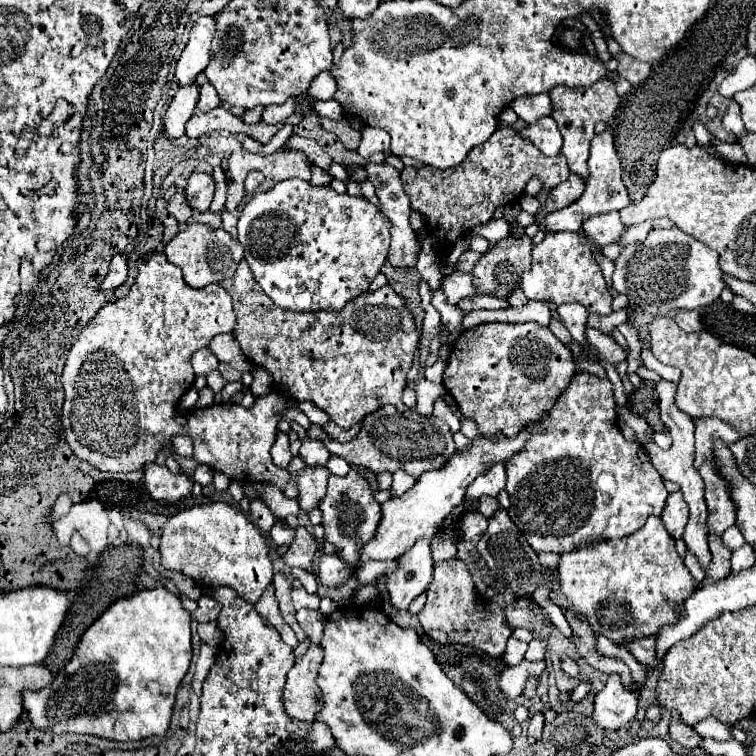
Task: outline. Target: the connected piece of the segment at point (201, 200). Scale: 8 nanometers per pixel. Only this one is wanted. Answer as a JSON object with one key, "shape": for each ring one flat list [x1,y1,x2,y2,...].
{"shape":[[193,172,185,186,185,196,191,208,195,210,207,210,215,194,215,178,207,172]]}

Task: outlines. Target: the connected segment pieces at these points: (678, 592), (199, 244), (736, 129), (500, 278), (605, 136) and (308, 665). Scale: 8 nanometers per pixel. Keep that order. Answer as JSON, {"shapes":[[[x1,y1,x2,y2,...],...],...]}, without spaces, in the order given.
{"shapes":[[[657,516,647,518,645,526,631,536,561,554,557,570,561,588,551,592,551,600,561,608,581,612,595,634,603,634,615,644,623,638,653,636,661,622,673,622,673,606,697,588,675,548,675,540]],[[189,224,173,240,167,242,163,252,171,264,183,270,183,278,191,288,205,288,213,282,231,278,243,258,243,246,237,240,233,240,223,228,215,230,207,224]],[[735,100,729,102,725,114,723,114,723,130,727,134,733,134,735,138,741,138,747,130,745,130,745,124,743,124,743,118,741,118,741,110,739,110,739,104]],[[509,236,505,240,499,240,493,248,489,248,479,262,473,266,473,286,475,294,483,296,497,296,507,300,511,292,515,292,521,286,521,276,531,266,531,238,529,236]],[[607,124,607,128,601,134,595,134,595,138,591,140,591,156,589,156,587,164,589,164,589,176,587,176,585,192,581,194,579,200,565,206,563,210,555,210,555,212,547,214,547,218,545,218,547,230,551,230,551,232,561,232,561,230,579,232,585,218,613,212,613,210,621,210,629,204,629,196,627,196,627,190,621,180,621,162,617,158,617,150,613,144,613,126,611,124]],[[311,644,309,650,295,660,295,666,287,672,287,684,283,690,285,712,291,718,313,722,321,706,321,688,317,686,317,670,323,662,323,648]]]}

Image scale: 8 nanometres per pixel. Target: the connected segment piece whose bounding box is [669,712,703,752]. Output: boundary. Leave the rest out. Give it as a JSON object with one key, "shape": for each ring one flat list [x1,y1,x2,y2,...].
{"shape":[[671,712,671,716,673,718,671,718,671,726,669,726,669,736,673,740,677,740,685,750,691,750,691,752,699,750,699,742,703,738,697,734,697,730,687,726,687,724,683,724,681,716,677,712]]}

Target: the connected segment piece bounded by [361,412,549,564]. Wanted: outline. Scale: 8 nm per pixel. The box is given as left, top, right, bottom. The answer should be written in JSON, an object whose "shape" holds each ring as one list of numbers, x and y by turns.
{"shape":[[543,412,535,422,529,422,527,426,523,426,515,436,505,436,499,432,495,438,489,438,489,436,479,434,471,442,469,448,457,450,445,462,445,466,441,466,437,470,423,472,417,478,415,486,411,490,407,490,403,496,397,496,397,498,383,502,381,504,381,512,383,512,381,526,379,526,375,538,367,542,367,546,361,554,361,564,367,560,395,560,401,554,405,554,405,550,409,550,419,538,433,538,443,528,445,518,449,514,453,514,453,510,463,502,465,488,477,476,481,476,489,466,493,466,497,462,507,462,511,458,511,454,521,450,533,434,543,434,545,428,541,424,547,418,549,418,549,412]]}

